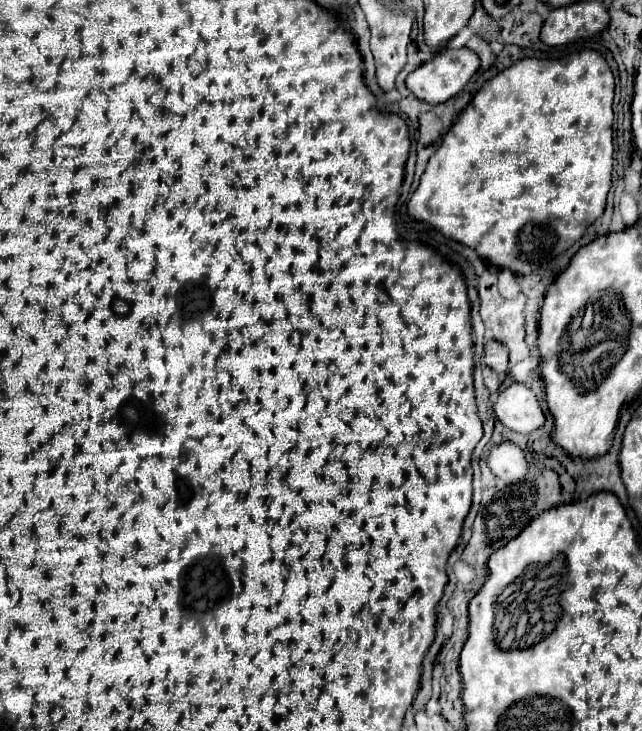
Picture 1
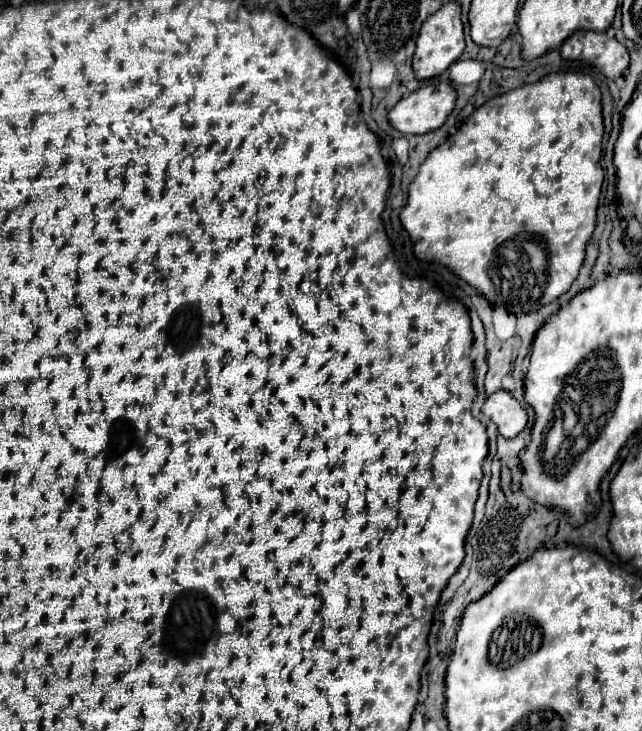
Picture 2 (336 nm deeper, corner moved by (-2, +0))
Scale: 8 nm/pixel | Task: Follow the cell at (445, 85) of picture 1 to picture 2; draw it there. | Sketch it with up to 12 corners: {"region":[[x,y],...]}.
{"region":[[428,84],[388,114],[402,134],[426,134],[444,124],[458,92]]}

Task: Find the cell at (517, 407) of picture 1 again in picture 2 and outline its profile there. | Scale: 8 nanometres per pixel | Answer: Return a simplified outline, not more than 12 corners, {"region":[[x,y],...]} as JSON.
{"region":[[506,390],[486,398],[482,412],[504,438],[520,434],[526,410]]}

